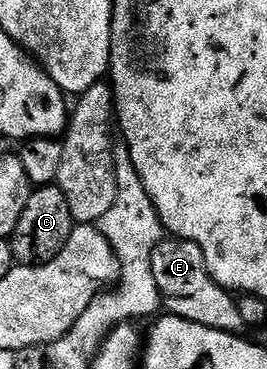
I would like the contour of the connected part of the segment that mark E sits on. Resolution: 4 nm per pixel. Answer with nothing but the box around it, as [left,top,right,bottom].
[152,238,245,334]

